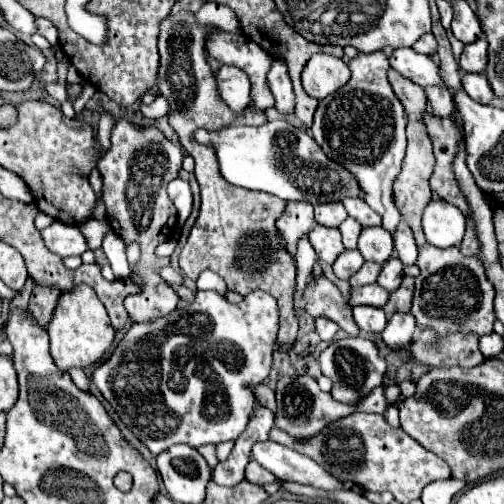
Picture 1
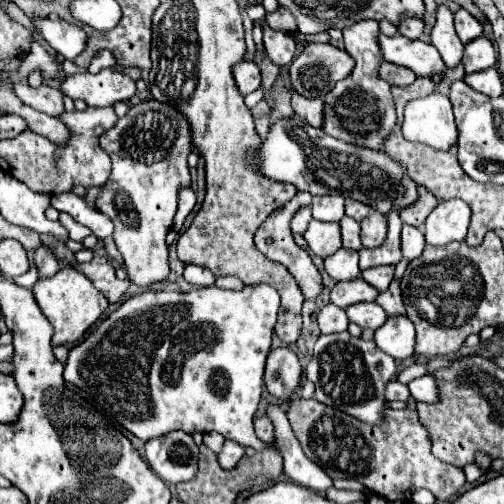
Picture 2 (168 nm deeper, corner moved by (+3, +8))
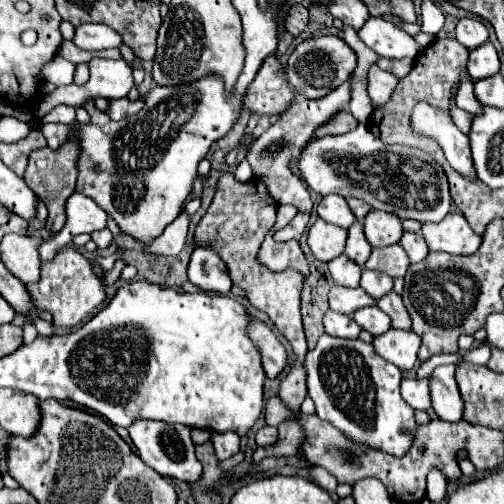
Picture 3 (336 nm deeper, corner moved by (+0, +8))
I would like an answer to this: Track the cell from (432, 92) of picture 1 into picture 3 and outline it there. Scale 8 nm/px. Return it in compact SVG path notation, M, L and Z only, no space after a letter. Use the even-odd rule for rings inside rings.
M416 104L412 114L412 128L424 136L434 138L442 146L446 160L456 172L468 180L478 180L472 164L470 140L456 128L448 112L442 112L430 104Z

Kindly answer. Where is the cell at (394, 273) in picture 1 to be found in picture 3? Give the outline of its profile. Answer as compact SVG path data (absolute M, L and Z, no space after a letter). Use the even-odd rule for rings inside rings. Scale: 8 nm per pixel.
M364 270L364 272L362 272L360 286L362 286L374 300L380 300L382 296L386 296L386 294L392 290L392 278L390 278L390 276L384 276L382 272Z

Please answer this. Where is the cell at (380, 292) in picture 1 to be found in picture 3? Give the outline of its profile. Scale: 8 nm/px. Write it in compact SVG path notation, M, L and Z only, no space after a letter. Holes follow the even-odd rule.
M334 286L328 294L328 300L334 312L348 314L348 316L360 308L374 304L372 296L368 296L362 288L344 288L344 286Z

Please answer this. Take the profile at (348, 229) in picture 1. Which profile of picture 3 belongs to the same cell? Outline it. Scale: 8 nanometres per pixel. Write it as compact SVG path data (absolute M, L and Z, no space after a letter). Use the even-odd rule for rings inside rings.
M360 222L352 224L352 228L348 230L348 242L346 242L344 254L346 254L352 262L356 262L360 268L364 268L370 252L372 252L372 246L368 244L368 240L366 240L366 236L364 236L364 232L362 232L362 224L360 224Z

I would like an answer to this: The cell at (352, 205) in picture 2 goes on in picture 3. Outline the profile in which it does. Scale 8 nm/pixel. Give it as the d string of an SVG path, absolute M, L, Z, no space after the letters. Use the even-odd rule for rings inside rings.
M348 196L348 198L346 198L346 202L348 202L350 210L354 212L354 216L358 218L358 222L362 222L362 220L364 220L364 216L370 212L368 204L364 204L360 198L352 198L352 196Z

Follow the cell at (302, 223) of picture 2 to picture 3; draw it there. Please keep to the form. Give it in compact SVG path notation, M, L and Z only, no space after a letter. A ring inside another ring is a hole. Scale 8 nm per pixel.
M352 76L340 84L336 90L332 90L332 94L318 98L318 100L296 100L280 118L274 126L270 126L260 138L256 138L250 144L250 150L246 154L248 164L252 166L254 176L260 176L260 180L264 180L270 196L278 202L278 204L292 204L296 206L300 212L310 212L312 210L312 200L310 200L310 192L306 190L304 180L294 174L294 170L290 170L292 160L296 160L300 156L300 152L304 150L304 144L308 144L308 140L312 140L314 132L328 124L328 120L332 120L332 116L336 116L348 102L350 102L350 94L352 94Z

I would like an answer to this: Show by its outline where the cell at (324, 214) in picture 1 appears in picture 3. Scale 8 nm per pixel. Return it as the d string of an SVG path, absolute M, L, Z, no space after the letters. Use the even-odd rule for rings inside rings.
M330 194L322 198L318 206L318 216L340 228L350 228L356 222L356 216L352 216L352 210L348 208L346 200L338 194Z

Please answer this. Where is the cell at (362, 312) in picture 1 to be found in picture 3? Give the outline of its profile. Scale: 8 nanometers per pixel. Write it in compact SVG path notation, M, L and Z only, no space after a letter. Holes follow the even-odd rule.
M368 306L368 308L362 308L358 312L352 314L352 318L356 320L356 324L370 332L372 336L380 336L384 332L390 330L390 318L378 308L378 306Z

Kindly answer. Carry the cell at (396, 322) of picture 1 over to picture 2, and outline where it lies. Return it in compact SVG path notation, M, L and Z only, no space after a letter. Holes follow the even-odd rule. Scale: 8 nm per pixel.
M391 316L375 330L375 344L395 360L407 360L413 354L415 328L407 316Z

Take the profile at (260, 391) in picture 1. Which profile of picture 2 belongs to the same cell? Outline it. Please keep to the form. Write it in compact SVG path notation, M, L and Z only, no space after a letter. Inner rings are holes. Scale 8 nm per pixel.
M269 404L265 414L269 416L269 420L275 426L275 440L277 440L279 452L283 454L283 474L291 482L311 488L315 492L325 492L327 488L331 488L333 478L301 452L301 446L299 446L297 438L293 436L285 410L277 404Z

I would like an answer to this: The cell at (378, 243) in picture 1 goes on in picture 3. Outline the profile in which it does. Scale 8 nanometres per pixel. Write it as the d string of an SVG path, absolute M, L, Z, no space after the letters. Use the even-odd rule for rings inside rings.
M370 210L364 218L364 234L372 248L384 248L396 244L402 236L404 228L398 216L392 216L384 210Z

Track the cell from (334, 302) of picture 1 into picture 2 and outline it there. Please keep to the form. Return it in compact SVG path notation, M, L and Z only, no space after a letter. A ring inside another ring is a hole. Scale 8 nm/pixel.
M297 192L295 198L289 200L289 202L287 202L283 208L279 208L277 212L273 212L273 214L261 224L261 228L259 228L257 234L255 234L255 246L257 246L269 260L281 262L281 264L293 274L293 278L297 280L297 286L301 288L305 300L313 300L313 298L317 298L317 296L323 292L323 278L321 278L317 266L313 264L311 256L295 244L293 234L291 234L291 228L289 228L289 222L291 222L291 216L293 216L299 208L309 206L309 204L311 204L311 194L309 194L309 192Z

